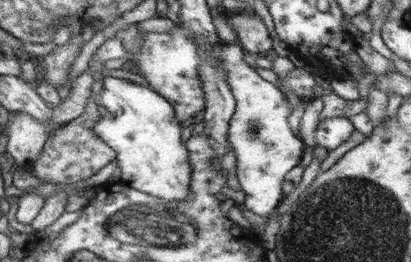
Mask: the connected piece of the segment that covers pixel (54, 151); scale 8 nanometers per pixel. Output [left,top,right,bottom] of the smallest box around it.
[30,79,115,185]

